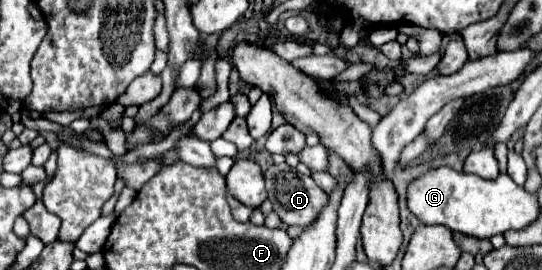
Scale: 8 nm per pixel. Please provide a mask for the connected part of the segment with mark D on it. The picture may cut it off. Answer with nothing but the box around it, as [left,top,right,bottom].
[265,164,329,228]

